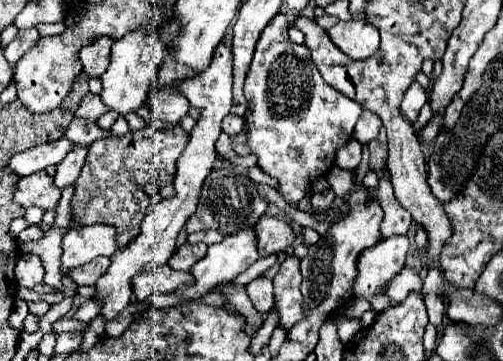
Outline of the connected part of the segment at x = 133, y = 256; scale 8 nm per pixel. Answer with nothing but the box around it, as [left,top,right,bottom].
[93,42,233,322]

